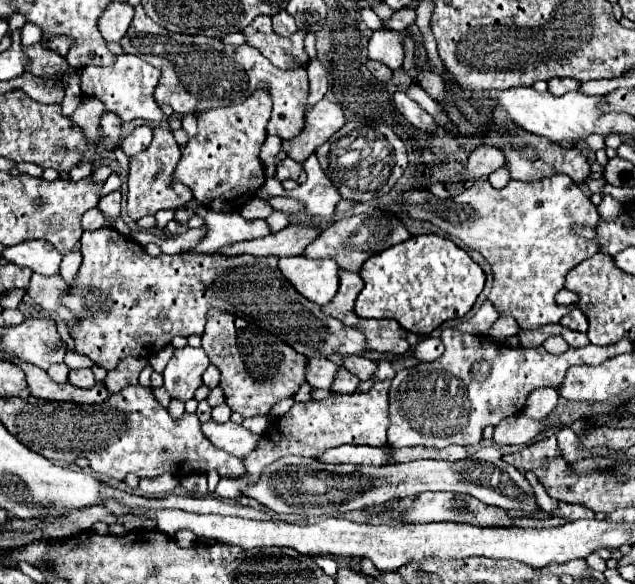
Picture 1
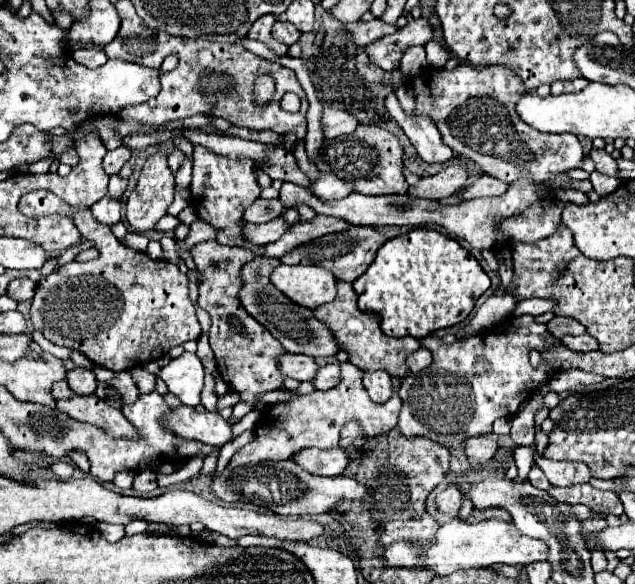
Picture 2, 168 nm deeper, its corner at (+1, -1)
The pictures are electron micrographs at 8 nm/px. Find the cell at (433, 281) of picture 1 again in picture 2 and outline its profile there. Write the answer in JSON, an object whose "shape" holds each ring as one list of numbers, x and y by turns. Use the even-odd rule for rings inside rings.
{"shape":[[412,229,394,239,388,239,376,253,374,263,368,271,354,281,354,291,358,293,358,307,374,311,382,317,382,331,394,337,414,337,424,339,426,335,462,323,476,299,490,287,490,277,484,273,480,263,452,237,442,235,432,229]]}

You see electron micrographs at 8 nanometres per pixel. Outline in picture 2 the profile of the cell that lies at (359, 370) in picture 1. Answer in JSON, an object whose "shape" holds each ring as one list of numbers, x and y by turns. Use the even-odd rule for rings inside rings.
{"shape":[[386,371,364,373,364,387,366,387,366,391,374,403,386,403,394,395,392,379]]}

